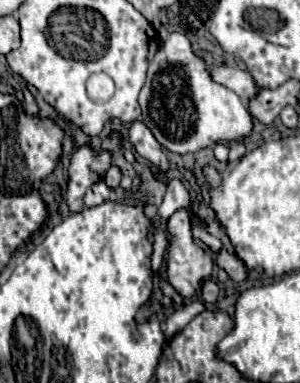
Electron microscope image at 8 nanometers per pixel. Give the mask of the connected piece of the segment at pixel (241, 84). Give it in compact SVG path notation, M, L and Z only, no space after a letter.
M227 65L213 67L213 79L231 91L235 91L243 101L251 101L259 93L259 85L253 81L251 73L247 69L233 69Z

